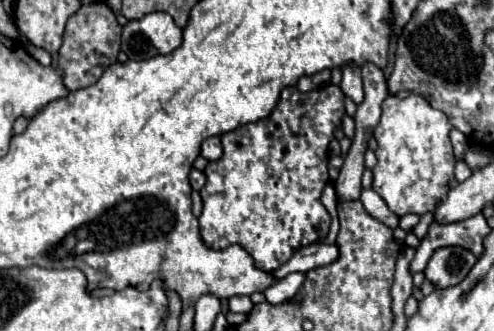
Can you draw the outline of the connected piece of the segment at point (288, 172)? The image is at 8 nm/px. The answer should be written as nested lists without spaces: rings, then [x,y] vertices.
[[[333,83],[307,93],[301,93],[297,87],[285,87],[269,117],[221,135],[223,157],[205,167],[207,183],[201,189],[203,211],[199,215],[199,233],[209,249],[239,245],[251,255],[255,267],[271,273],[279,269],[279,265],[287,263],[297,249],[327,237],[331,217],[321,203],[321,193],[329,183],[329,143],[345,115],[343,101],[343,91]]]

